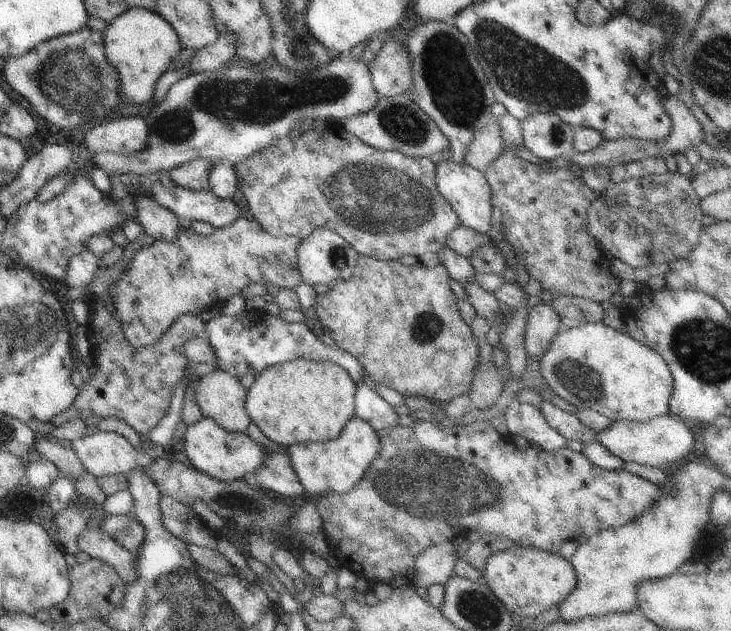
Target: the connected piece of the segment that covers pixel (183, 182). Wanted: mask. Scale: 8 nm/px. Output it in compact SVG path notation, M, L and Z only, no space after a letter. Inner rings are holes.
M194 158L184 162L180 166L168 172L168 178L172 178L180 188L192 190L192 192L204 192L209 190L210 168L216 161L205 158Z

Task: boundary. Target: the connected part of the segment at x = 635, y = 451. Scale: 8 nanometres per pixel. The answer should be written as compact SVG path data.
M670 414L652 418L648 422L620 419L612 421L610 426L596 432L596 442L608 448L614 456L626 462L636 462L642 466L654 466L659 469L675 466L684 461L684 458L688 458L692 450L696 452L694 438L694 426Z

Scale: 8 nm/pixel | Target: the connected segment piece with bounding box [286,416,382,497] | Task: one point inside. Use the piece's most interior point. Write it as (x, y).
(335, 466)

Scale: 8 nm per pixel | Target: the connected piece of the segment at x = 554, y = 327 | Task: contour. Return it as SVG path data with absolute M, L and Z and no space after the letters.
M540 299L533 301L525 330L527 358L543 358L558 334L560 322L560 314L553 304Z

